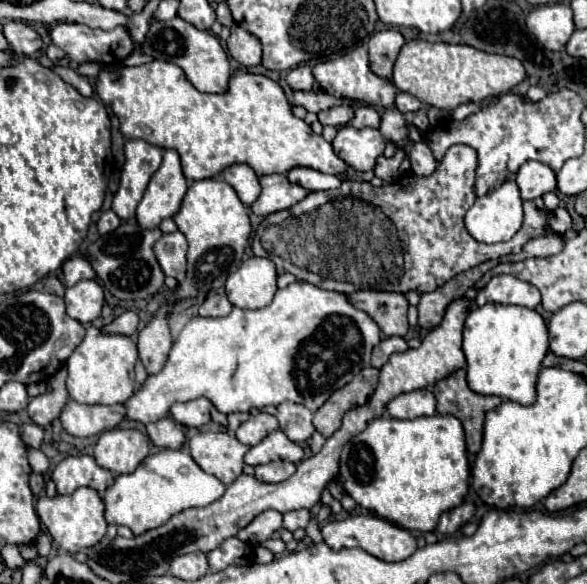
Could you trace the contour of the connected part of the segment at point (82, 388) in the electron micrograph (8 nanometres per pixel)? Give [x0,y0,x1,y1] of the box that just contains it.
[66,326,138,404]

